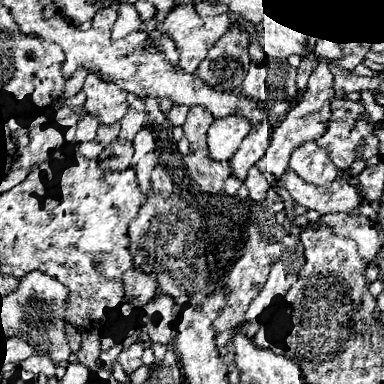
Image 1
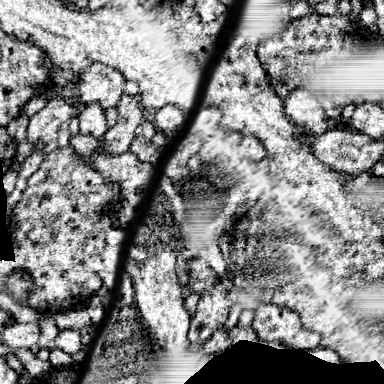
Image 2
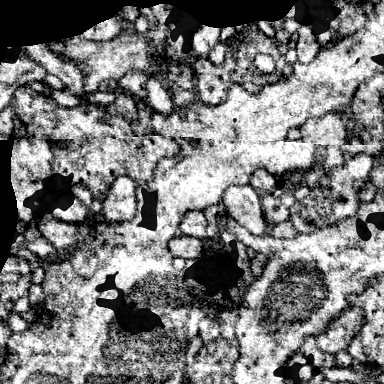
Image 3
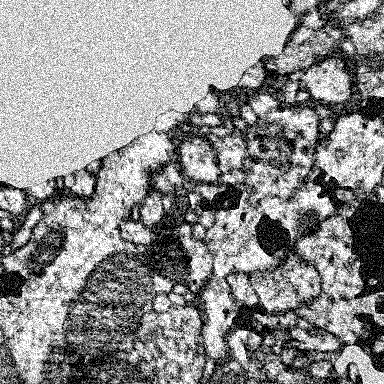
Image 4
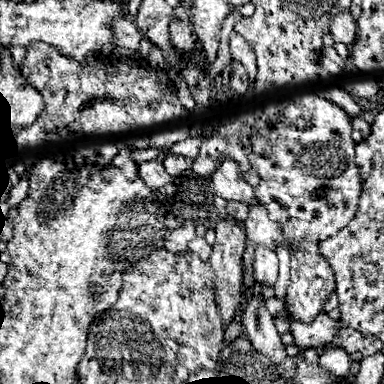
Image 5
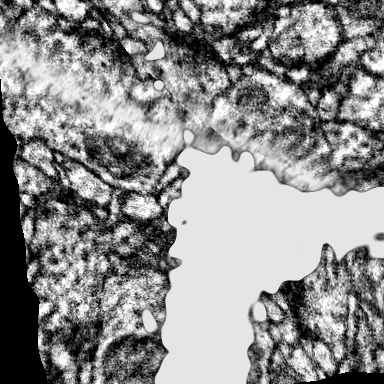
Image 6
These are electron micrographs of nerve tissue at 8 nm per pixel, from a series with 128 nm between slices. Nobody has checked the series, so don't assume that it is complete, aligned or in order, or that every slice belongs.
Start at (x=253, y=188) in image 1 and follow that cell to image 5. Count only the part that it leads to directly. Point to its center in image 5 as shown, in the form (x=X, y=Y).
(x=154, y=174)

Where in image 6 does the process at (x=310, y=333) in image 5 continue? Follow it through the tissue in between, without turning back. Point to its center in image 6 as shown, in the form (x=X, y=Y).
(x=325, y=359)

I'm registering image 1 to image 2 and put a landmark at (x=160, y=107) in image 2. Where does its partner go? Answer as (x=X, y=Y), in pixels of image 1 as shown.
(x=162, y=110)

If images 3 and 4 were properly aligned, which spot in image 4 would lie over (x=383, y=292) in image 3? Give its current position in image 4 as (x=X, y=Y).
(x=331, y=247)

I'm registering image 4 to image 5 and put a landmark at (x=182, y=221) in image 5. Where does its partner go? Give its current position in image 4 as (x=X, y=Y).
(x=161, y=279)

